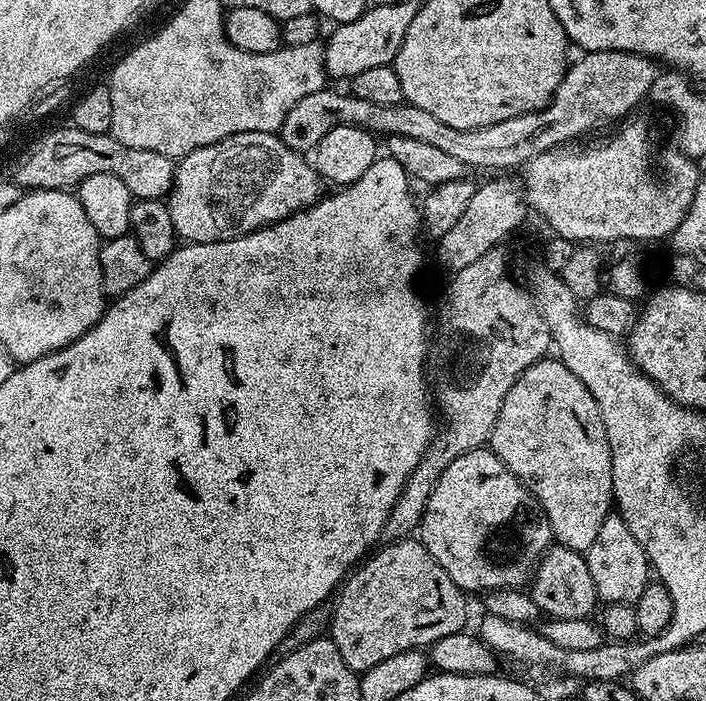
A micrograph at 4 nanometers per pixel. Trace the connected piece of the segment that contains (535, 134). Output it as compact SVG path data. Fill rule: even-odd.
M618 50L584 52L581 57L581 60L573 59L569 63L568 71L564 73L552 101L541 112L518 114L514 118L506 118L506 122L494 122L494 126L454 130L454 126L438 122L434 114L418 110L418 106L413 104L405 102L394 106L380 106L378 102L366 102L366 98L358 98L347 91L331 92L331 87L325 86L314 94L306 94L306 98L302 98L302 102L298 102L298 106L294 106L294 110L286 114L278 135L290 150L308 154L315 150L322 138L326 138L326 134L330 134L330 130L334 130L334 126L349 124L365 128L368 132L384 138L405 136L427 142L430 146L458 158L458 162L462 162L469 169L519 169L528 160L561 146L571 145L568 144L571 140L576 140L603 124L615 125L623 121L639 109L636 107L643 100L649 99L658 75L657 61L633 52Z

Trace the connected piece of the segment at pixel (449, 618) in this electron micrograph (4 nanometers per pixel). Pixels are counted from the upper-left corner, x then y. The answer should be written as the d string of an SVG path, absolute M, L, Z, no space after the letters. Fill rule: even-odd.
M405 538L385 545L385 548L377 547L343 581L335 597L336 609L330 612L330 639L334 646L338 646L342 662L346 662L346 666L357 674L370 670L370 666L378 666L378 662L386 662L386 658L393 654L415 648L427 649L438 642L438 638L446 638L446 634L465 631L467 625L464 623L468 620L469 597L450 578L450 574L446 574L446 570L434 562L430 550L426 550L419 539Z

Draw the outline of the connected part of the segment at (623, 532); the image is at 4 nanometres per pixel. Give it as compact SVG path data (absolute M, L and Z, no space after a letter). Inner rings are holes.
M610 514L594 538L594 546L583 553L586 566L590 568L590 579L594 582L597 601L604 604L630 604L635 606L642 598L642 590L650 582L650 565L642 546L630 534L630 526L618 514Z

